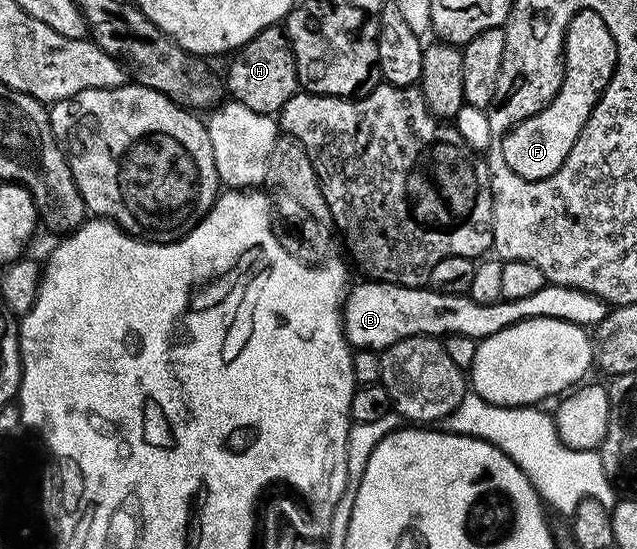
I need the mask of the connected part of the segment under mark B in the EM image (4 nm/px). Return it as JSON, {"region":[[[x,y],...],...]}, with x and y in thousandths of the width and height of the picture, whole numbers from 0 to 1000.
{"region":[[[576,510],[546,530],[535,563],[538,579],[538,608],[545,614],[545,625],[553,636],[581,634],[582,639],[600,643],[603,634],[617,630],[617,623],[630,623],[630,616],[644,612],[680,612],[694,616],[711,608],[730,608],[757,616],[772,612],[799,594],[805,594],[819,583],[841,583],[843,579],[868,579],[870,583],[885,583],[895,590],[907,590],[911,597],[923,601],[932,599],[936,590],[942,590],[953,577],[956,556],[943,543],[937,543],[923,532],[914,532],[893,521],[874,521],[854,514],[849,528],[838,536],[824,536],[824,543],[810,546],[782,546],[772,554],[755,554],[743,550],[739,541],[728,536],[713,539],[697,532],[684,532],[675,523],[637,525],[628,517],[601,517],[597,510]]]}

